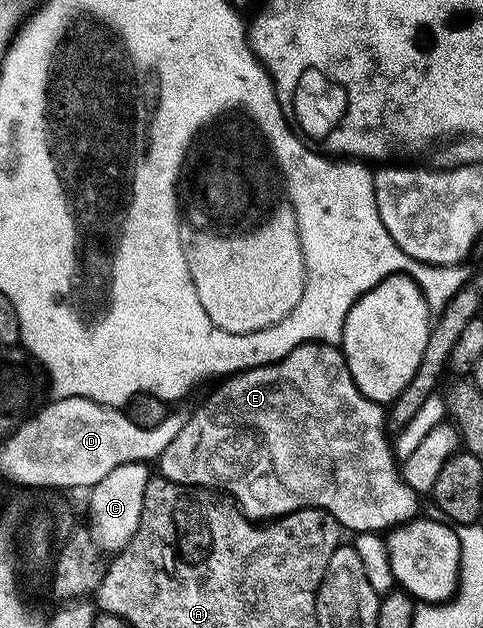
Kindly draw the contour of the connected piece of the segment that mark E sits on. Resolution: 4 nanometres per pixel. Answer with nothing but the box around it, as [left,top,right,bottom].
[159,342,421,532]

